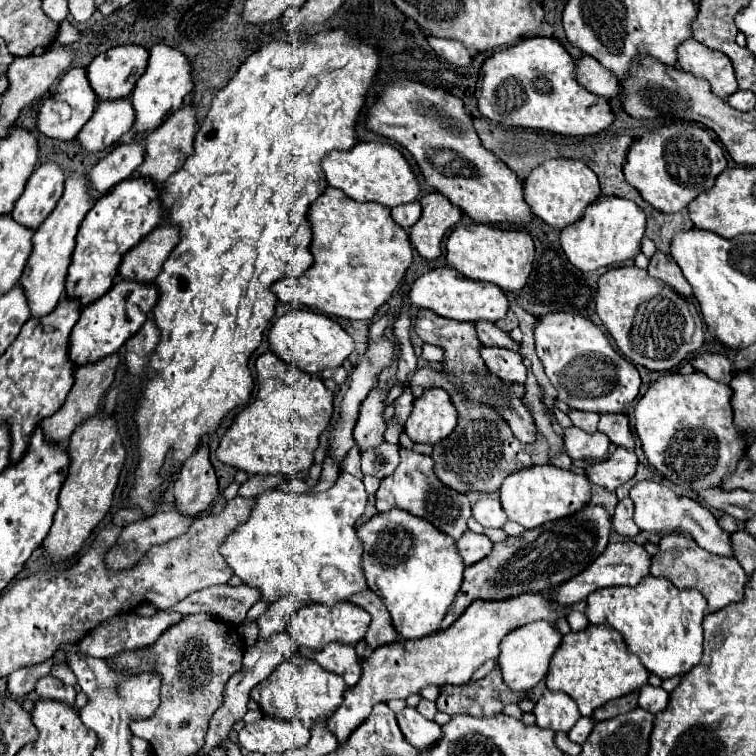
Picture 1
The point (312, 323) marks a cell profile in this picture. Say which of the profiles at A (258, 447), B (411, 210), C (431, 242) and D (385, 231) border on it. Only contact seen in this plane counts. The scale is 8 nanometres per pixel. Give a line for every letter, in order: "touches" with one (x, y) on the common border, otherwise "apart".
A: touches (292, 365)
B: apart
C: apart
D: touches (317, 311)

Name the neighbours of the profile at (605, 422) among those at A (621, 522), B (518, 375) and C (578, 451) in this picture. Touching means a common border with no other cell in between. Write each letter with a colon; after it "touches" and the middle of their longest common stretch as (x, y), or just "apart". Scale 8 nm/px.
A: apart
B: apart
C: touches (604, 434)

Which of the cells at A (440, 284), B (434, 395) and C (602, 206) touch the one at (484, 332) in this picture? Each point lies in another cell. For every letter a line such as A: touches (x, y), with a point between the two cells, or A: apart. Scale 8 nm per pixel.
A: touches (486, 320)
B: apart
C: apart

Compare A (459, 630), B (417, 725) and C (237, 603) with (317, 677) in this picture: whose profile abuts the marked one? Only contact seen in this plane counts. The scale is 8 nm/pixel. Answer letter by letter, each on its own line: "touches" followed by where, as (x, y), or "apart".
A: touches (339, 704)
B: apart
C: apart

